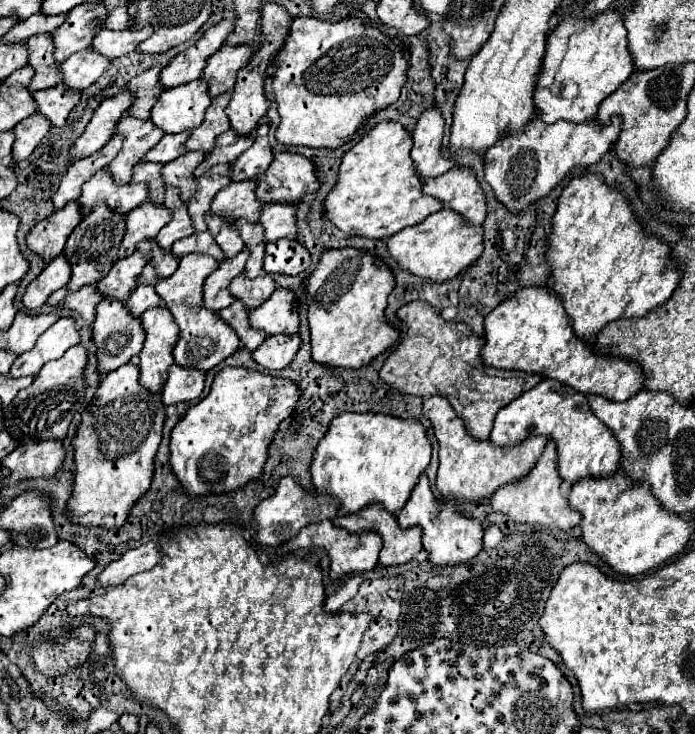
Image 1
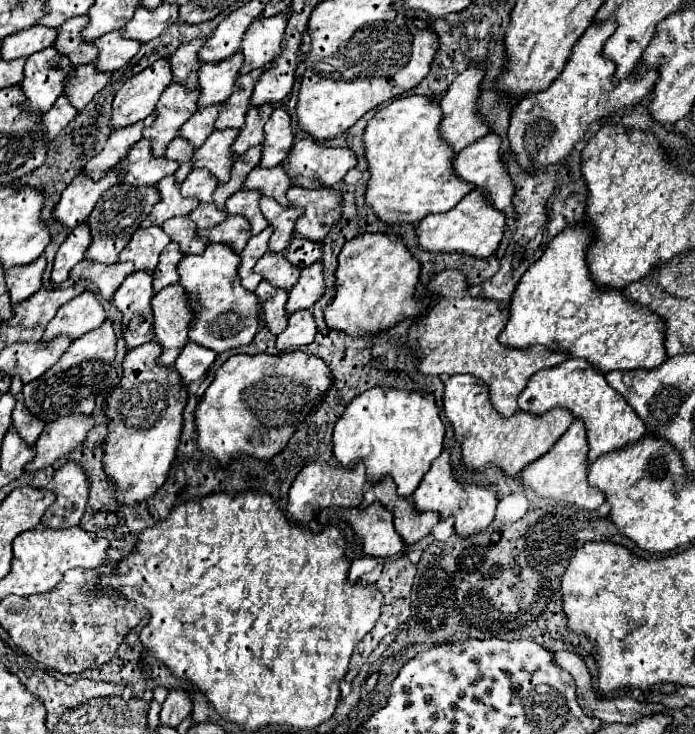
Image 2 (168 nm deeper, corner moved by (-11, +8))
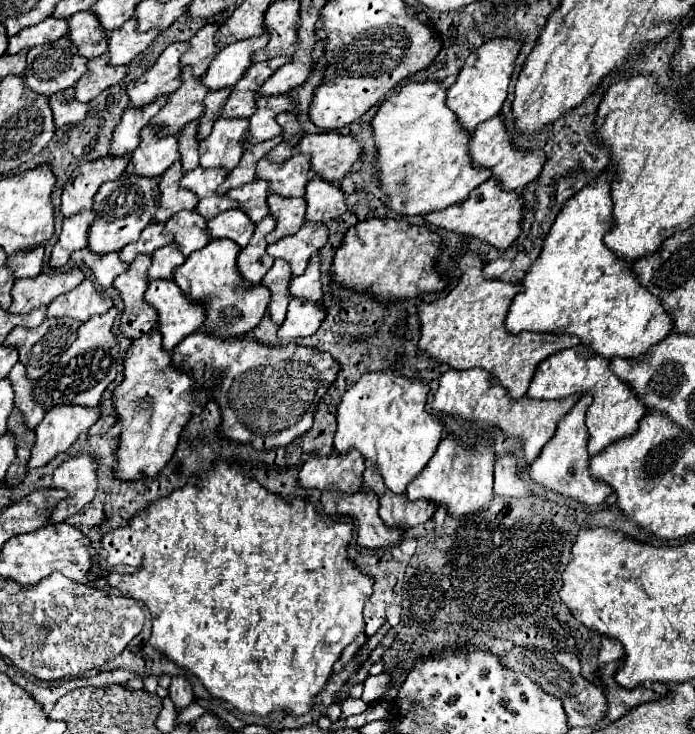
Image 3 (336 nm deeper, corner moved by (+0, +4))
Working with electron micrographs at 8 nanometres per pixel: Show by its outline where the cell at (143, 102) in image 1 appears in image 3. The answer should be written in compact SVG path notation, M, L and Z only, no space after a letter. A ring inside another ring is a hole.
M218 23L212 25L204 25L190 41L190 49L182 55L182 65L190 65L194 75L200 77L206 73L208 65L212 63L212 59L216 57L216 53L220 49L216 49L216 35L218 31Z

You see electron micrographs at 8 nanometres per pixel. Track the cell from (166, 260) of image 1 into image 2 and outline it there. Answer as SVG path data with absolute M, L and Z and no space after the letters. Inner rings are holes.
M175 217L175 219L169 219L165 221L163 225L163 231L171 237L171 241L175 241L179 245L179 251L183 255L189 255L189 253L203 253L205 251L205 245L209 243L207 239L201 239L197 237L197 231L195 231L195 225L189 221L189 217Z

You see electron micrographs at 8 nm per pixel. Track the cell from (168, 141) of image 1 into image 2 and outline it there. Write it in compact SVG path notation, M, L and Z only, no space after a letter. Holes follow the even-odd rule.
M211 105L205 109L199 109L179 131L179 137L187 139L195 149L201 147L205 143L205 139L211 135L213 131L213 123L219 115L223 105Z

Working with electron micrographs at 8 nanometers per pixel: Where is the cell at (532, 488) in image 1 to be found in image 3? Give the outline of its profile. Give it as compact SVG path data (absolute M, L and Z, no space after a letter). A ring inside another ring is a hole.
M582 395L580 401L568 411L568 415L562 417L552 441L548 445L544 445L540 457L530 465L530 477L534 483L540 483L556 493L562 493L566 497L572 497L580 503L588 503L588 505L598 505L602 503L612 489L608 489L608 485L604 485L604 481L594 481L594 477L588 473L588 429L586 429L586 411L588 405L592 405L592 395Z

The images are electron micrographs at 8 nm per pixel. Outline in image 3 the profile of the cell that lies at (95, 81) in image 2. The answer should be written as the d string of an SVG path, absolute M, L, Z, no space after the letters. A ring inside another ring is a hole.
M108 53L92 59L88 63L88 73L76 83L76 99L78 101L92 101L98 93L102 93L104 89L120 83L128 73L128 67L112 67L108 63Z

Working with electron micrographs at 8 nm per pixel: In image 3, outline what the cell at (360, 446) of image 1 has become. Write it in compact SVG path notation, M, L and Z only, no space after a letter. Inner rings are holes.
M366 373L362 375L354 387L350 387L338 405L336 421L338 429L334 435L334 449L338 453L344 453L348 449L358 449L364 459L378 467L378 471L384 477L384 483L394 493L404 493L406 485L426 467L430 457L434 455L440 439L442 439L442 421L426 411L426 395L428 395L428 383L420 379L408 379L396 373Z

